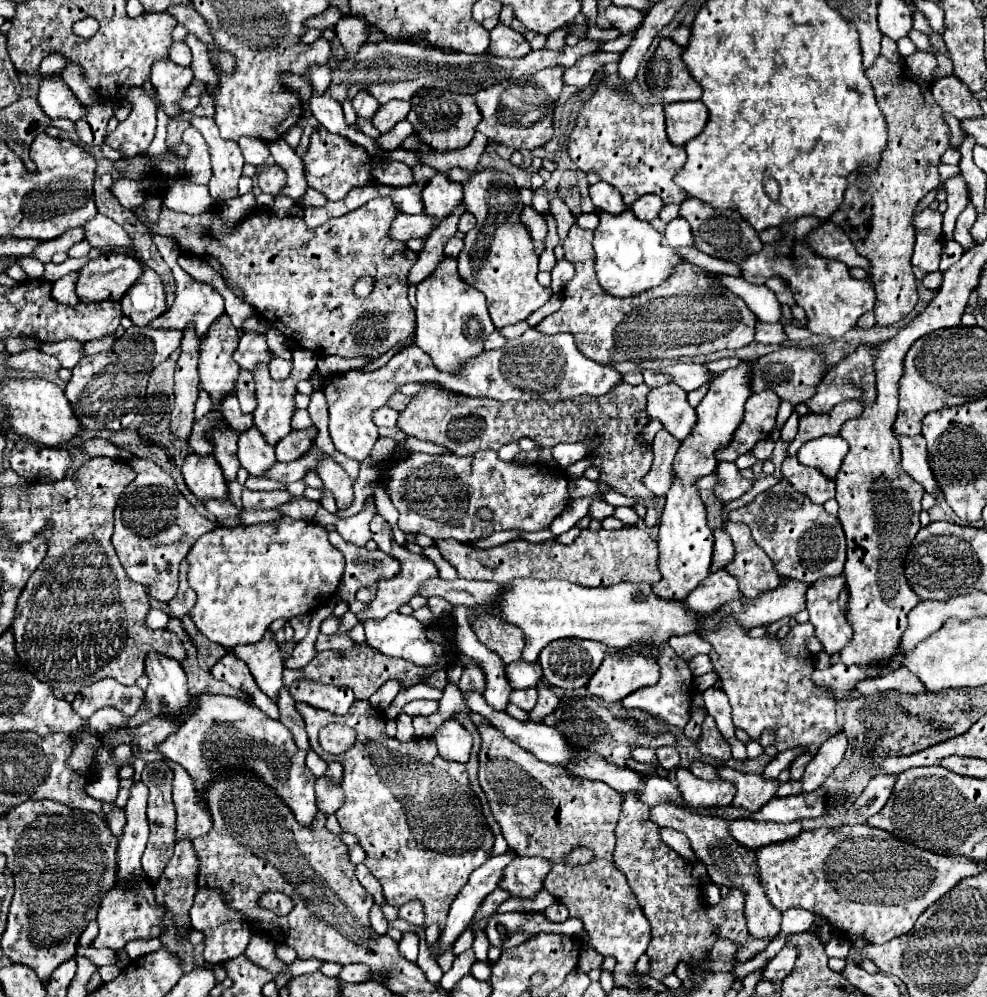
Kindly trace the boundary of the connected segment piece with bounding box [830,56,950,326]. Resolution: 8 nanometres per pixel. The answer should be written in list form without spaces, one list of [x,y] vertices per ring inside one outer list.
[[[884,56],[876,60],[876,64],[866,70],[866,76],[870,78],[876,94],[876,102],[880,112],[884,114],[884,120],[888,124],[888,146],[886,152],[882,154],[880,168],[872,172],[872,168],[860,168],[860,172],[852,172],[848,178],[850,186],[844,196],[844,204],[840,206],[840,212],[832,214],[832,222],[840,226],[860,256],[868,258],[870,266],[870,280],[874,282],[876,290],[876,304],[874,304],[874,314],[876,314],[876,326],[890,326],[902,318],[906,318],[916,302],[918,302],[918,290],[916,290],[916,278],[912,274],[912,248],[914,248],[914,228],[912,228],[912,216],[916,212],[918,202],[936,186],[940,186],[940,176],[938,176],[938,164],[940,156],[950,148],[950,128],[942,120],[942,108],[934,102],[930,94],[930,86],[914,78],[910,68],[904,62],[888,62]]]

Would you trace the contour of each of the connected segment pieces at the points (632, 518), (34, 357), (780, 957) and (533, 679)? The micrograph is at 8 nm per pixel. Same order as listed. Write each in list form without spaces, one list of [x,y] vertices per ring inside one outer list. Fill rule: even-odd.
[[[616,508],[614,518],[618,518],[622,524],[636,524],[638,522],[638,514],[634,508]]]
[[[24,350],[20,354],[14,354],[8,358],[8,364],[12,368],[24,368],[36,374],[50,374],[50,372],[58,372],[60,370],[60,362],[48,354],[44,354],[42,350]]]
[[[786,944],[772,960],[770,964],[764,968],[764,980],[778,980],[784,978],[792,972],[794,962],[798,958],[798,948],[792,944]]]
[[[524,660],[512,662],[506,666],[506,680],[514,690],[522,688],[536,688],[538,682],[542,680],[540,664],[528,664]]]

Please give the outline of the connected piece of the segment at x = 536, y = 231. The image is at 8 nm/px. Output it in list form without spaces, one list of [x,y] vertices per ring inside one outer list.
[[[530,206],[524,208],[524,212],[522,212],[520,218],[524,220],[526,228],[530,230],[530,236],[532,236],[536,242],[542,244],[542,242],[546,240],[546,234],[548,234],[548,224],[546,224],[546,220],[544,220],[534,208],[530,208]]]

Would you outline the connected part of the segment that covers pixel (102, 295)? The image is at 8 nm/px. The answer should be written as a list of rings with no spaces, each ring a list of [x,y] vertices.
[[[102,254],[80,270],[76,294],[82,302],[118,302],[142,272],[140,260],[132,254]]]

